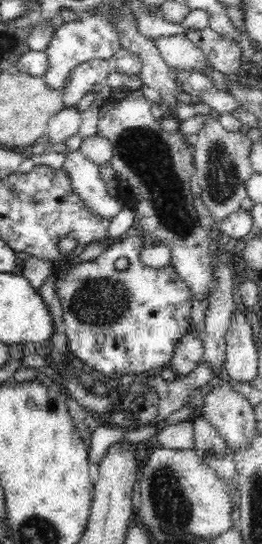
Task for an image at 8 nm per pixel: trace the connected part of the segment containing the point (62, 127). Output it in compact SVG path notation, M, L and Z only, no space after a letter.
M81 106L62 107L50 118L47 133L54 149L62 149L67 138L78 134L82 122L81 109Z

